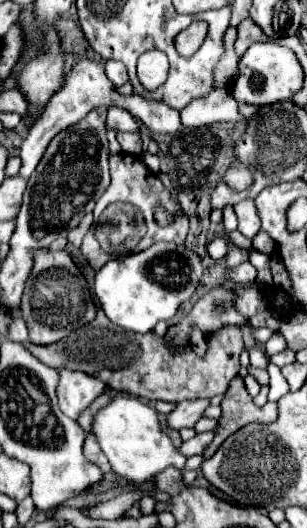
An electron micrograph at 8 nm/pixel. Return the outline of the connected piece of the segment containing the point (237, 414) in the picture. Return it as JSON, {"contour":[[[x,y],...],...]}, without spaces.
{"contour":[[[238,374],[234,376],[234,380],[230,382],[224,398],[222,398],[222,416],[218,420],[218,426],[214,428],[214,440],[212,444],[206,448],[204,456],[210,458],[214,454],[214,450],[218,450],[218,446],[232,436],[236,430],[244,428],[250,422],[262,422],[262,424],[270,424],[278,418],[278,412],[274,412],[274,404],[266,404],[266,406],[256,406],[252,402],[252,398],[248,396],[246,388],[244,388],[244,378]]]}

